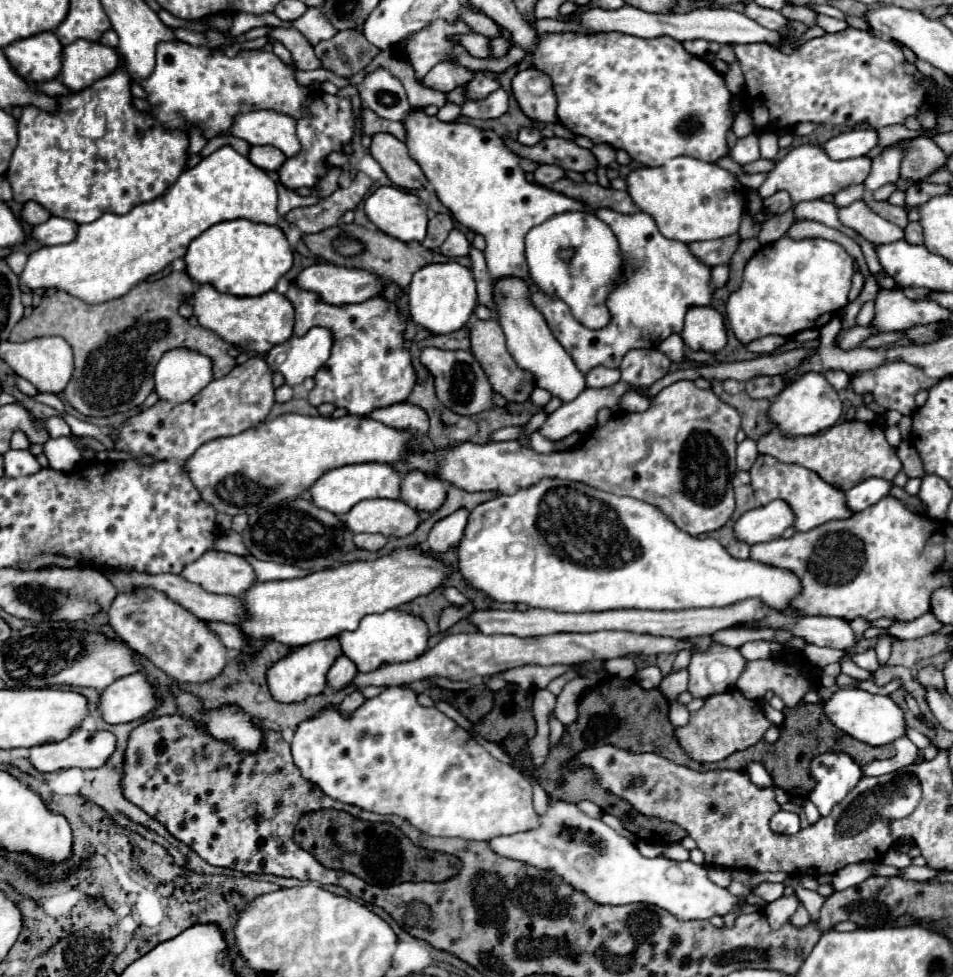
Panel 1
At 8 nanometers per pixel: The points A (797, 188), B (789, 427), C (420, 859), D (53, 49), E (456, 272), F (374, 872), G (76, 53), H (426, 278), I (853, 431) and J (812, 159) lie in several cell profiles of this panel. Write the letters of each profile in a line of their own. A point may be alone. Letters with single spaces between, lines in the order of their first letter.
A J
B
C F
D
E H
G
I

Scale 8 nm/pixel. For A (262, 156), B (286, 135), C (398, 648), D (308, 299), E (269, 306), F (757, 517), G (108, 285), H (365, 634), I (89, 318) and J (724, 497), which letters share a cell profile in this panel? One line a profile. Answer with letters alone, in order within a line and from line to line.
A
B
C H
D
E
F
G
I
J

